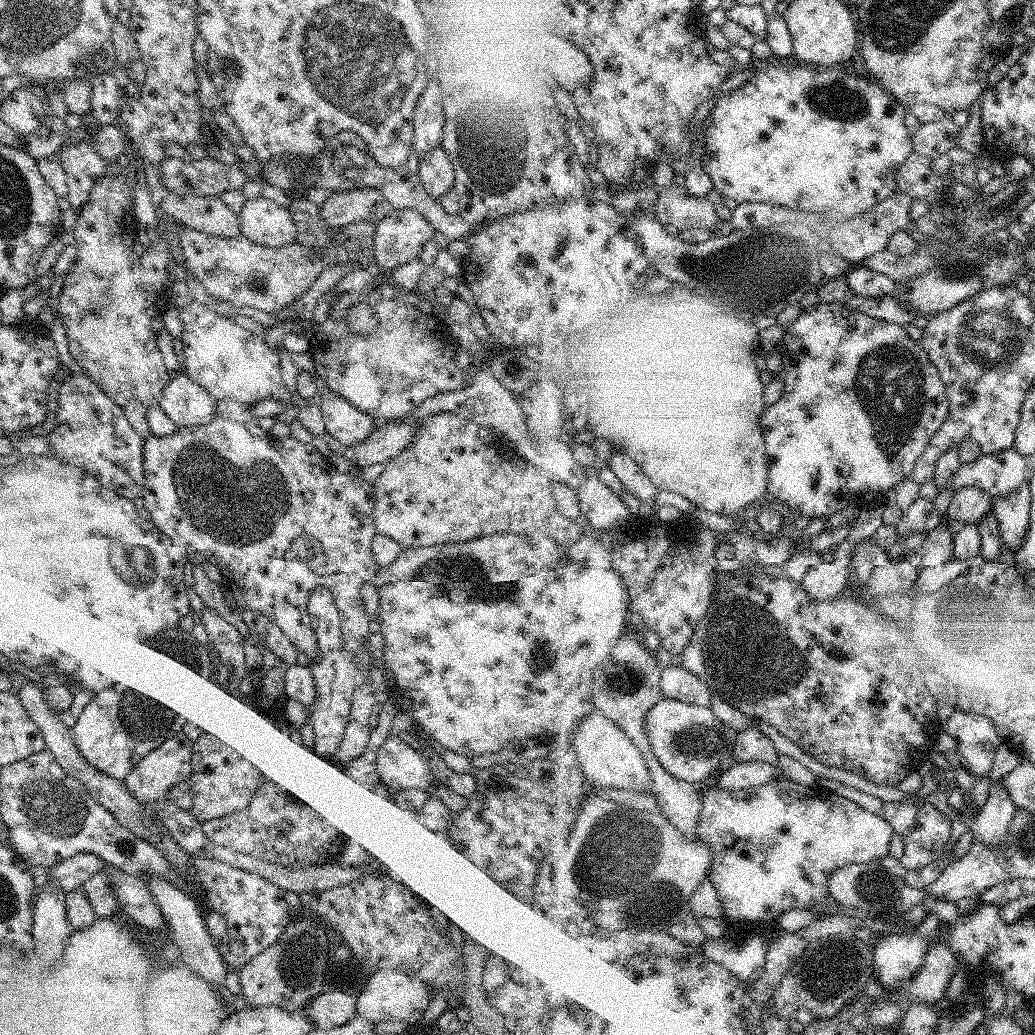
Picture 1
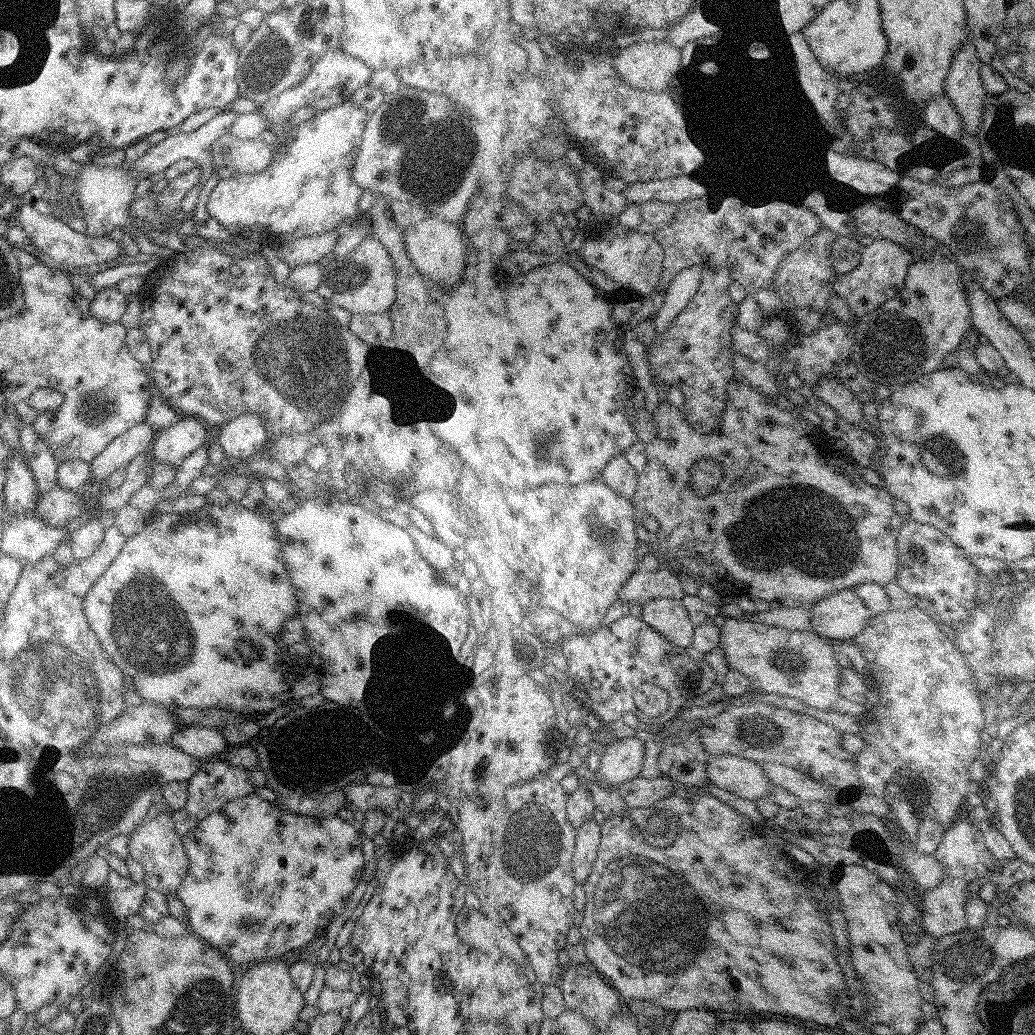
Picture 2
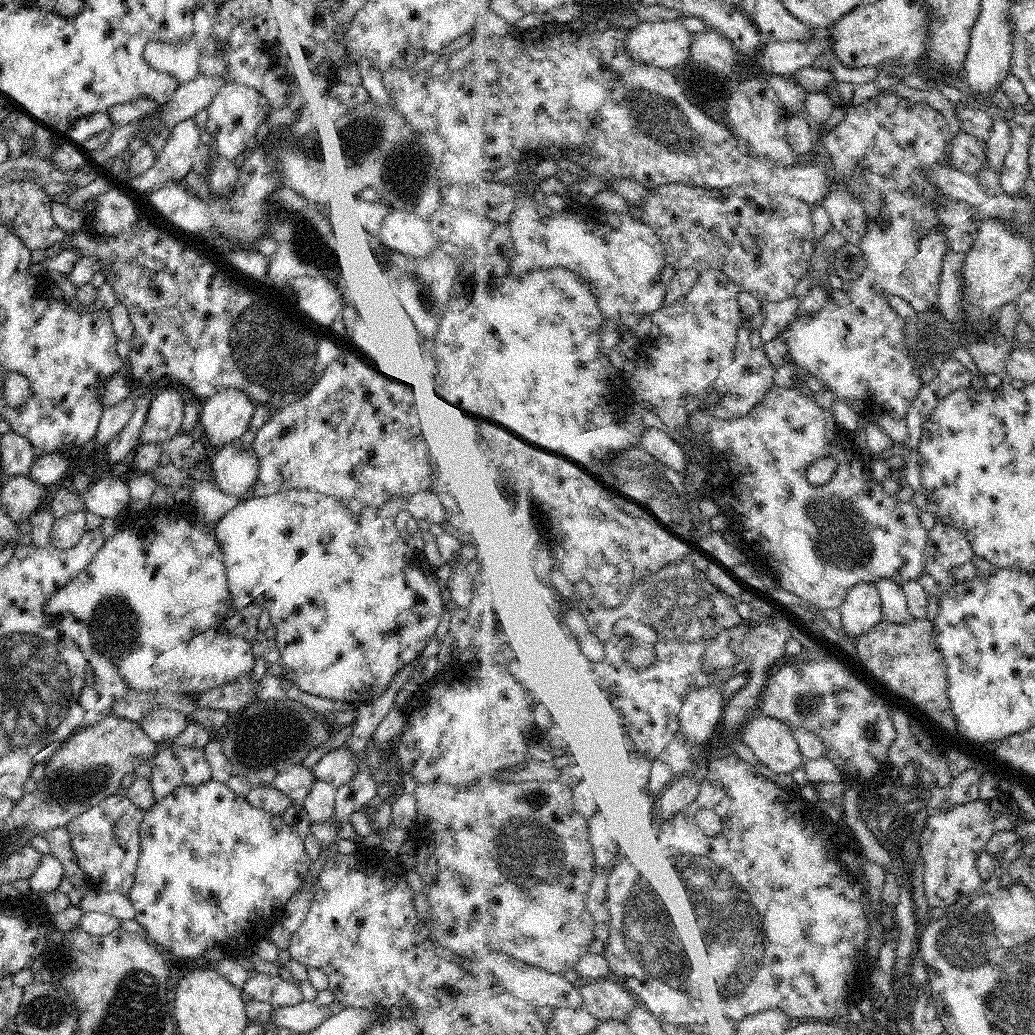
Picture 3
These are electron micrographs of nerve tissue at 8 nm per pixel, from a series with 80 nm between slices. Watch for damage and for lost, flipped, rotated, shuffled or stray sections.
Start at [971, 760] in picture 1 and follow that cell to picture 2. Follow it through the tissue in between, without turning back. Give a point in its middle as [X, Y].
[108, 305]

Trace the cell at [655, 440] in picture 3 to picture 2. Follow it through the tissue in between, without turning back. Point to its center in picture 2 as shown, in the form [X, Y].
[620, 475]

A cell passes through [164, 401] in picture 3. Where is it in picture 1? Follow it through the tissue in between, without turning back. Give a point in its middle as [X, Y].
[895, 571]

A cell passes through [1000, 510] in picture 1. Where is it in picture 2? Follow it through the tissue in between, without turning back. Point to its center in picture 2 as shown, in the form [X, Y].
[19, 493]

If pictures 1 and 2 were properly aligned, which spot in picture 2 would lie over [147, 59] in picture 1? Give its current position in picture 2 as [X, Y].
[904, 952]

